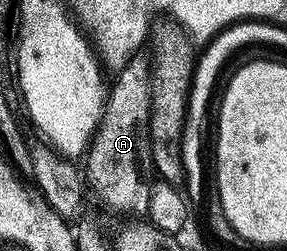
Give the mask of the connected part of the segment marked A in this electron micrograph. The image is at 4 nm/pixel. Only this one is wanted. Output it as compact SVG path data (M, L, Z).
M144 54L131 56L124 67L115 73L116 81L111 81L110 91L106 96L104 117L96 130L92 143L86 153L86 184L91 195L96 196L108 208L116 212L147 213L150 206L150 190L154 183L152 166L152 143L150 142L150 124L152 122L152 72L153 61Z

